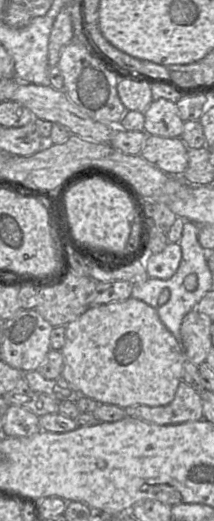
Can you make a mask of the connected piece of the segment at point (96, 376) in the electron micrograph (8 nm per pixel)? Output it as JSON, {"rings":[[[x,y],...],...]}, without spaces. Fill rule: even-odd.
{"rings":[[[130,297],[89,307],[65,327],[61,377],[85,397],[121,408],[165,406],[173,401],[186,356],[153,307]]]}

